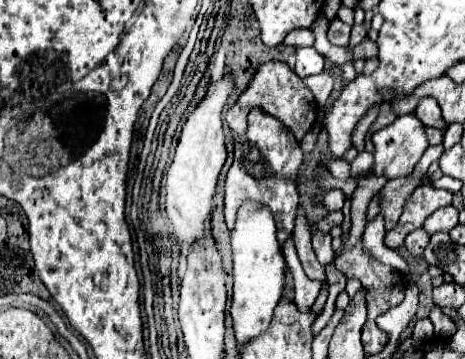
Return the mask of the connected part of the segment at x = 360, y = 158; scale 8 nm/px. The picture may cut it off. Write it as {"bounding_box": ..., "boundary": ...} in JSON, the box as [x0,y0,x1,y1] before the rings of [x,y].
{"bounding_box":[350,150,374,178],"boundary":[[[363,150],[350,164],[350,177],[355,178],[357,175],[372,168],[374,157],[372,153]]]}

